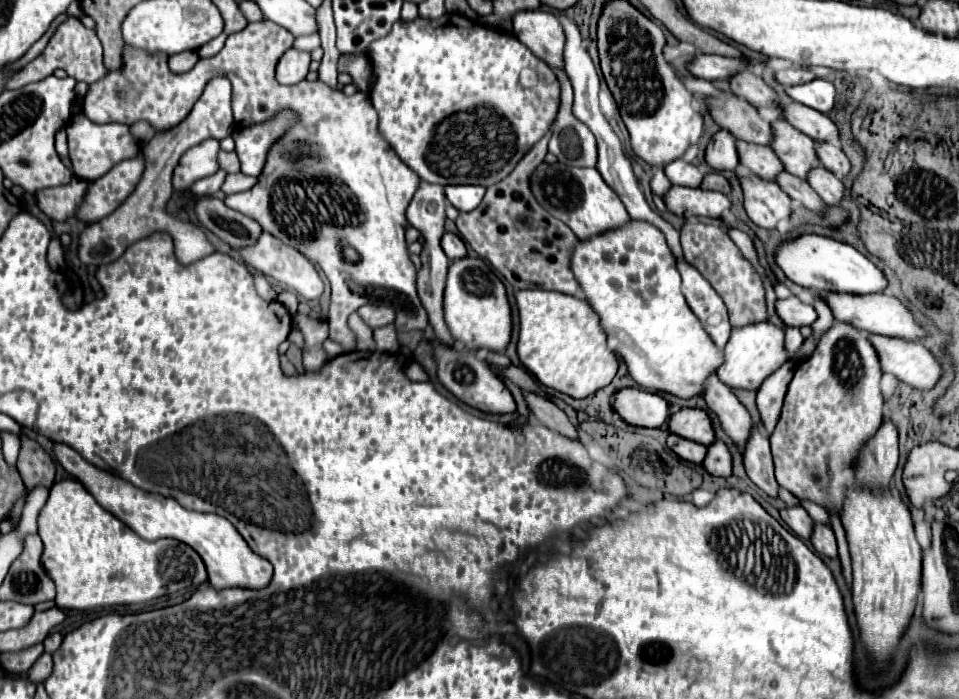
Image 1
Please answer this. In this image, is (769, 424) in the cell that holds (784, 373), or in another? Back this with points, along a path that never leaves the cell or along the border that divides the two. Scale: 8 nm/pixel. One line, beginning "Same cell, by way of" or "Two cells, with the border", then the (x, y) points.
Same cell, by way of (776, 406)

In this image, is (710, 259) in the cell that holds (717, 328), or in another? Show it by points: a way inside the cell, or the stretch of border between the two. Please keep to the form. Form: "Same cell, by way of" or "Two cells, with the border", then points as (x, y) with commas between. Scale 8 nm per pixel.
Two cells, with the border (685, 261), (697, 267), (700, 274), (703, 274), (704, 278), (714, 287), (714, 290), (721, 294), (728, 311), (731, 326)

